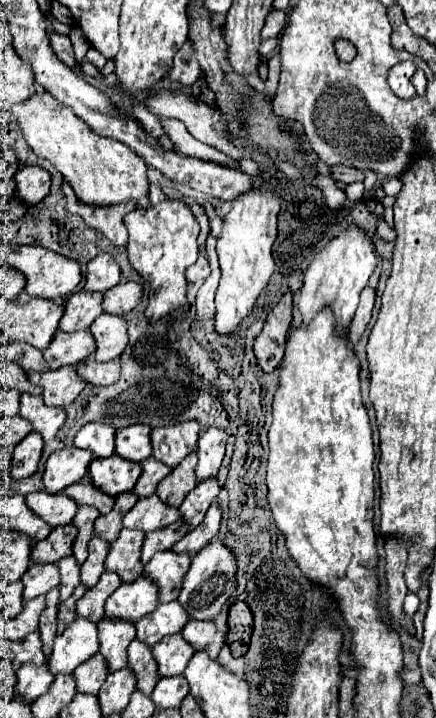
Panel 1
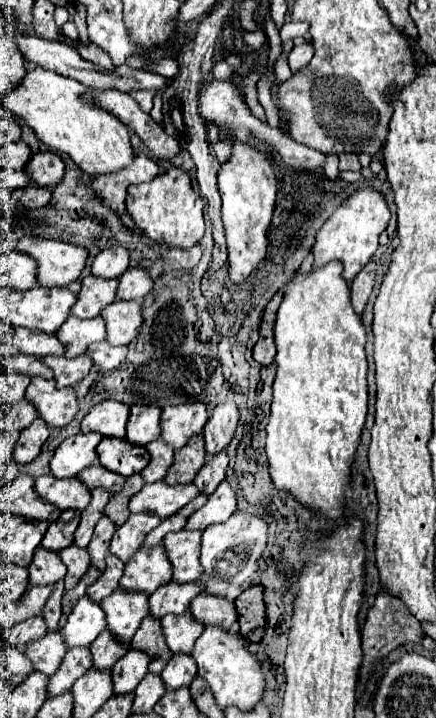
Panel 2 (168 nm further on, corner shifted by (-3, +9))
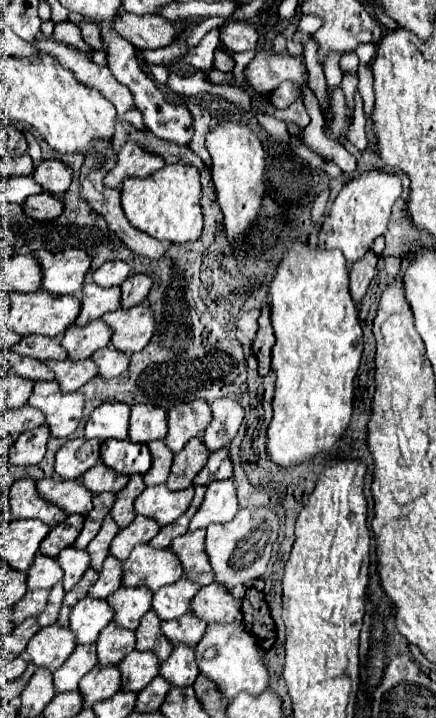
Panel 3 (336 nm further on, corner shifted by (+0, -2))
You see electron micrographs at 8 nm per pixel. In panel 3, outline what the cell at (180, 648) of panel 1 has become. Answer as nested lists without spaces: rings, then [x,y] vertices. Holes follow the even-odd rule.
[[[184,614],[176,620],[162,622],[162,632],[174,648],[180,644],[188,644],[190,648],[194,648],[206,632],[206,622],[196,618],[194,614]]]

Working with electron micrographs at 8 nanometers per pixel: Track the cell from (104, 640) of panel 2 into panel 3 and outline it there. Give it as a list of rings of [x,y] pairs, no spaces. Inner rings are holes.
[[[110,622],[102,632],[96,642],[98,648],[98,662],[100,666],[116,666],[128,652],[134,650],[134,632],[116,628],[114,622]]]

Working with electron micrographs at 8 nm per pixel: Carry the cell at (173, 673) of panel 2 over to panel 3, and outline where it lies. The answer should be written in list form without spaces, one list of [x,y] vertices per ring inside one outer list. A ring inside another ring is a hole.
[[[178,646],[172,650],[170,658],[160,666],[160,676],[168,680],[174,688],[192,686],[198,678],[198,666],[194,662],[194,650],[188,646]]]

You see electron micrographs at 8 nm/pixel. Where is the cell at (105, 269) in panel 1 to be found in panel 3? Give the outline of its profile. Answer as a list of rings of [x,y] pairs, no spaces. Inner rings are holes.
[[[112,260],[112,262],[104,262],[94,274],[92,274],[92,280],[98,284],[98,286],[120,286],[126,276],[130,272],[130,266],[126,262],[120,262],[120,260]]]

